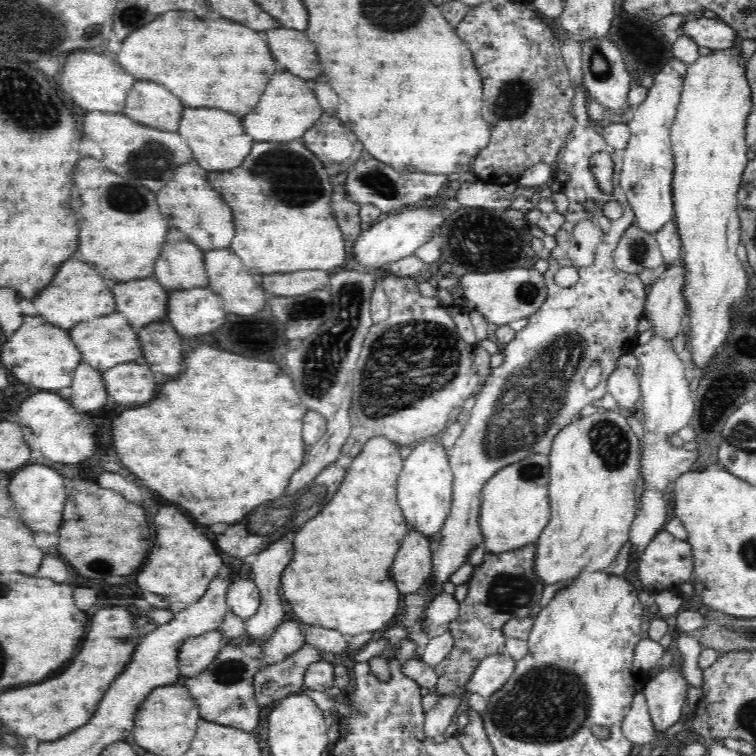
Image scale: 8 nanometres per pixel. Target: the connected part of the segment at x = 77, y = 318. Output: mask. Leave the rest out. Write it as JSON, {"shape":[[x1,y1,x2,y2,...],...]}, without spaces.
{"shape":[[68,258,52,275,50,282,30,297,33,312,58,328,68,330,77,322,95,319,115,310,110,282,102,277,90,263]]}

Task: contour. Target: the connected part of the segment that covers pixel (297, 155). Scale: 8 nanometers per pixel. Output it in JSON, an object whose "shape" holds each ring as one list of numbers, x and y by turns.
{"shape":[[291,140,286,142,254,142,248,156,242,160,242,164,238,168,226,170,226,172,208,172,208,180,212,182,214,190,230,204,232,214,234,214,235,235,232,237,230,248,240,257,242,264,254,274,270,274,270,273,289,273,294,271,305,270,323,270,332,272,335,268,342,266,346,258,346,250,344,249,343,234,340,227,333,217,332,209,329,203,331,195,332,180,344,182,344,178,338,179,333,177,326,170,325,164,318,159,301,140]]}

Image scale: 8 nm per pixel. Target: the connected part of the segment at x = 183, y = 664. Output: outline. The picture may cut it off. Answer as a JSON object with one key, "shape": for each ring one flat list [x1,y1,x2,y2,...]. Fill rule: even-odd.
{"shape":[[210,631,200,636,188,636,179,645,176,653,176,664,180,675,192,676,202,669,216,656,222,644,222,634]]}

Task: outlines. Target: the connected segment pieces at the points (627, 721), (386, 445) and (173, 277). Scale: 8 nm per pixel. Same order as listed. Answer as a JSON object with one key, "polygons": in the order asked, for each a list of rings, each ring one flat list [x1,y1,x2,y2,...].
{"polygons":[[[642,691,631,696,629,707,621,718,619,725,623,736,633,745,638,744,646,749,660,743,660,732,654,731,652,728]],[[373,436,365,440,359,451,347,466,336,494,330,502,310,518,302,528,296,530,292,538,292,558,282,569,279,586,293,614,306,624,318,624,344,636,356,636,360,632,376,632,386,629,386,624,401,615,402,594,390,578,392,556,408,528,400,505,397,503,397,478,401,471,402,458,399,446,383,436]],[[168,228,152,277,166,291,206,287,203,250,179,229]]]}

